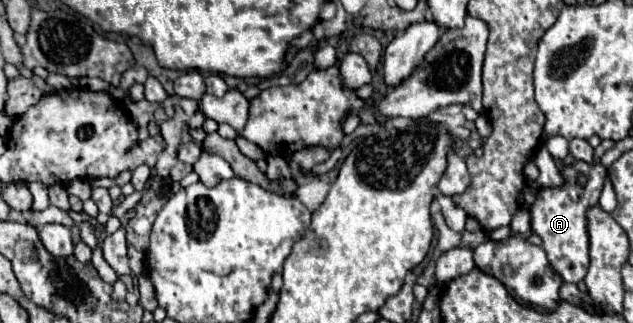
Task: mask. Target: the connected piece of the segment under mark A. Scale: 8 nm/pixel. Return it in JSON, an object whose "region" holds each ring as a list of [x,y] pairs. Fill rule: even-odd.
{"region":[[[582,160],[574,162],[572,166],[562,168],[564,174],[568,174],[568,178],[572,178],[572,186],[564,186],[564,190],[540,190],[536,202],[530,208],[532,214],[532,230],[542,238],[542,246],[548,254],[550,264],[554,266],[554,270],[562,276],[564,282],[574,282],[578,284],[586,270],[588,270],[588,230],[586,230],[586,208],[598,204],[600,192],[604,188],[604,180],[608,170],[602,164],[586,164]],[[584,172],[588,176],[588,184],[582,188],[576,182],[576,174]]]}

